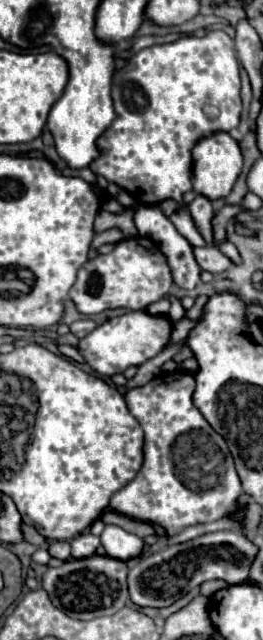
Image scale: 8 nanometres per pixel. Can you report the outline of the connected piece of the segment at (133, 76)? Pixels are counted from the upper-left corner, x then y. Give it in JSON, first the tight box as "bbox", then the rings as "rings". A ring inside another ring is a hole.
{"bbox":[91,31,241,247],"rings":[[[209,31],[201,37],[185,35],[173,43],[145,47],[137,55],[133,55],[119,73],[115,73],[113,87],[115,87],[117,117],[113,125],[105,131],[105,135],[99,139],[101,157],[97,157],[91,163],[91,171],[119,185],[121,189],[129,191],[139,205],[159,205],[165,199],[173,199],[179,205],[179,209],[171,213],[171,221],[177,227],[177,231],[193,247],[207,245],[191,221],[187,203],[183,201],[183,193],[193,189],[191,149],[195,147],[195,143],[219,131],[229,133],[233,127],[239,125],[241,79],[239,79],[239,59],[237,59],[233,39],[225,31]],[[209,107],[217,109],[215,117],[209,115]]]}

